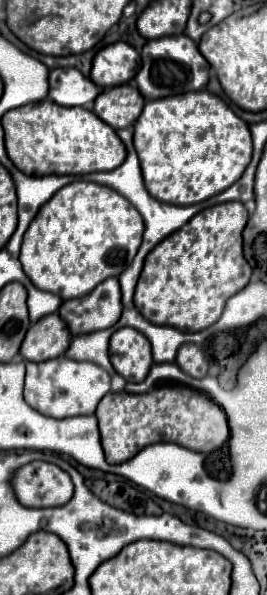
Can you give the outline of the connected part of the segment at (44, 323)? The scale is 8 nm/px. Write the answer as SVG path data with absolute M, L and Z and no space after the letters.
M48 314L32 324L22 340L20 356L28 362L42 362L60 356L70 346L70 332L58 314Z

